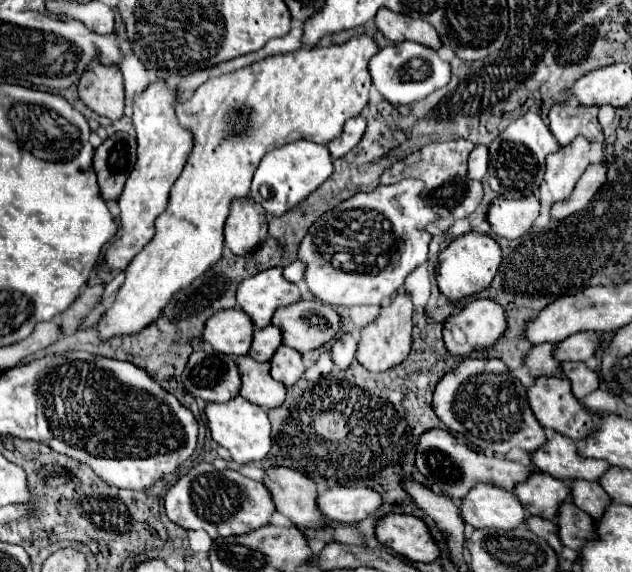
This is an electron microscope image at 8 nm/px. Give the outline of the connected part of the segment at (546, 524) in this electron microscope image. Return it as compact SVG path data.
M528 516L526 528L530 532L534 532L536 536L544 538L554 550L562 550L562 544L558 540L558 526L552 520L546 520L546 518L540 518L540 516Z

